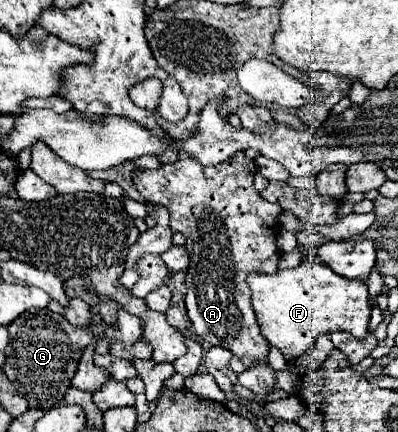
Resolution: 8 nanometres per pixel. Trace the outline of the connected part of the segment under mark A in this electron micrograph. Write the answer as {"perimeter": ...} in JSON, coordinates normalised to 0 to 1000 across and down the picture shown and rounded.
{"perimeter":[[[608,350],[588,354],[578,373],[558,373],[548,382],[518,382],[508,387],[487,363],[467,354],[447,354],[442,377],[407,382],[397,391],[362,391],[352,400],[337,400],[337,428],[352,442],[352,451],[372,470],[397,470],[422,484],[427,493],[427,525],[432,535],[452,535],[467,544],[467,581],[477,586],[477,618],[467,627],[467,715],[472,734],[482,743],[487,766],[528,799],[553,799],[583,822],[593,822],[618,850],[638,850],[643,840],[663,840],[673,831],[673,794],[663,789],[638,715],[628,706],[628,674],[618,660],[618,637],[628,627],[643,632],[693,632],[698,627],[698,600],[704,576],[693,567],[693,539],[698,530],[698,502],[709,484],[693,470],[673,470],[653,456],[653,447],[638,438],[633,414],[643,405],[643,382],[633,368],[623,373]]]}

